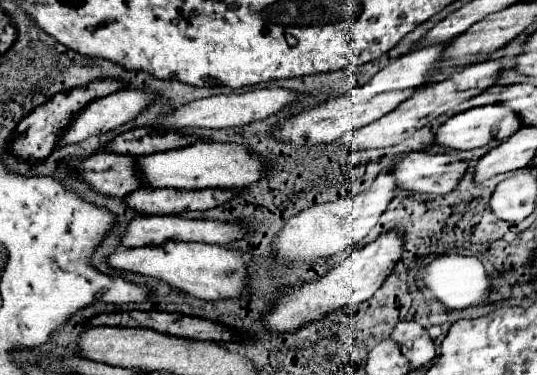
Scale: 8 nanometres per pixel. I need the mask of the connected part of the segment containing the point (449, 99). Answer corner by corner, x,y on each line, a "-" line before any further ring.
483,61
479,65
467,67
465,71
453,75
451,79
445,79
443,83
437,83
425,91
416,91
409,99
402,102
395,111
383,115
381,119
351,131
349,135
345,135
341,139
341,143
345,147
353,147
353,149
363,149
363,151
377,151
377,149
389,149
395,147
399,143
403,143
405,139
409,139
419,127
419,119
427,117
427,115
443,115
443,111
453,111
461,101
481,93
483,89
487,89
489,85
495,83
497,73
501,71
501,65
497,61

